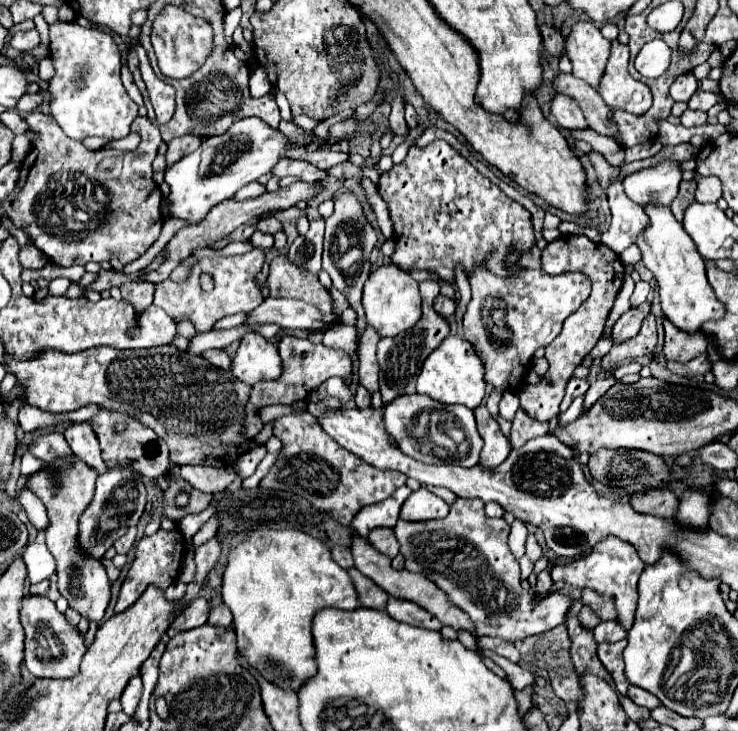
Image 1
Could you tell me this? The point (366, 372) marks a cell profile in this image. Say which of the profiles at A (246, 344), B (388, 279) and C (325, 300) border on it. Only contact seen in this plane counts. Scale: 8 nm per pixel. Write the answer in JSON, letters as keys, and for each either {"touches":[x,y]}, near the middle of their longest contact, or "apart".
{"A":"apart","B":{"touches":[374,329]},"C":"apart"}

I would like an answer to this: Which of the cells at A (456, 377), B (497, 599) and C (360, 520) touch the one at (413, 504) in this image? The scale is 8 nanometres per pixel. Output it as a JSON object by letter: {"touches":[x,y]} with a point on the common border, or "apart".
{"A":"apart","B":{"touches":[428,518]},"C":{"touches":[403,503]}}

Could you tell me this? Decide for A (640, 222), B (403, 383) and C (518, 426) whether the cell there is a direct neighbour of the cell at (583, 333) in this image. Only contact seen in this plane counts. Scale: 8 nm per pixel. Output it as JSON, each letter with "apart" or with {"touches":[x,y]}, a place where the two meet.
{"A":{"touches":[609,248]},"B":"apart","C":{"touches":[531,417]}}

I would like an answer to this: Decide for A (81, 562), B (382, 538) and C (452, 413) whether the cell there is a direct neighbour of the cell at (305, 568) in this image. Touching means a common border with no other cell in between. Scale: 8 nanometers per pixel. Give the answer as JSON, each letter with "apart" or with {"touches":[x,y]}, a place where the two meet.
{"A":"apart","B":"apart","C":"apart"}

